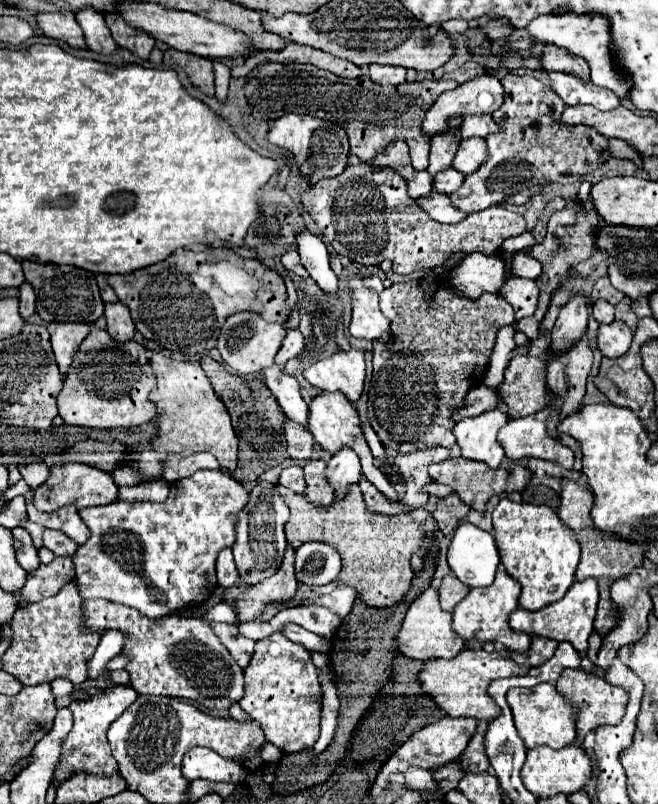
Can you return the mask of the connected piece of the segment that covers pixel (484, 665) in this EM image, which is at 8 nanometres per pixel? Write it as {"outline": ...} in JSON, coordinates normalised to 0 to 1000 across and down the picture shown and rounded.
{"outline":[[[704,808],[698,816],[673,821],[673,818],[661,818],[646,823],[637,846],[643,848],[643,858],[658,866],[658,871],[667,876],[670,883],[679,886],[679,891],[716,891],[722,896],[752,896],[761,888],[761,881],[752,876],[752,871],[743,866],[740,856],[749,846],[758,843],[771,843],[771,841],[792,841],[804,833],[801,826],[786,826],[783,821],[777,821],[774,808],[758,811],[737,811],[737,808]]]}

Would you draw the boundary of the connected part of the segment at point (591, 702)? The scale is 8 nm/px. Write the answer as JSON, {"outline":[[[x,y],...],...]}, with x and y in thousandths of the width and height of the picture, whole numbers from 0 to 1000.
{"outline":[[[862,831],[853,843],[847,846],[847,858],[868,871],[877,881],[880,881],[880,891],[877,891],[877,918],[883,920],[895,908],[913,903],[913,900],[941,900],[947,888],[950,888],[950,878],[953,878],[953,861],[944,853],[929,853],[926,848],[919,848],[913,841],[889,836],[883,831]]]}

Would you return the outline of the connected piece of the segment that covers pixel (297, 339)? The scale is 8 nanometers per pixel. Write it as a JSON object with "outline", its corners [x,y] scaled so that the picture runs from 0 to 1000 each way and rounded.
{"outline":[[[439,408],[436,418],[430,423],[430,430],[421,438],[421,443],[418,443],[418,450],[430,455],[439,445],[454,443],[457,438],[460,438],[460,415],[454,413],[454,408]]]}

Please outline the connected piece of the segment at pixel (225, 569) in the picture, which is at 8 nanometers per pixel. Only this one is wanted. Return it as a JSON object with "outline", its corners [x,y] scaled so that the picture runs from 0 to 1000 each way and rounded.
{"outline":[[[339,682],[330,694],[330,721],[339,734],[348,734],[360,724],[360,704],[351,689],[351,682]]]}

